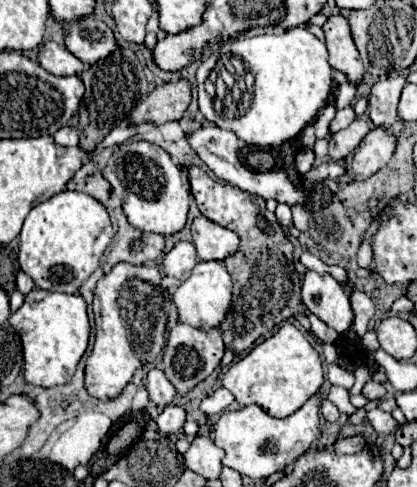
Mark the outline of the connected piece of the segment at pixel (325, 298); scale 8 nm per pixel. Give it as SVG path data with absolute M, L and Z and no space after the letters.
M309 270L303 280L303 304L339 334L345 334L353 324L355 314L349 296L331 276L319 276Z

